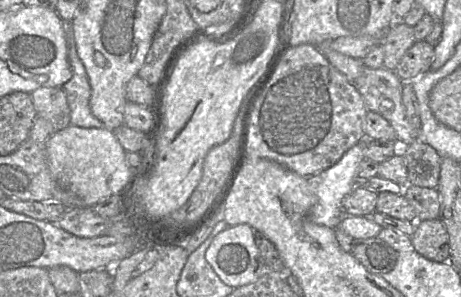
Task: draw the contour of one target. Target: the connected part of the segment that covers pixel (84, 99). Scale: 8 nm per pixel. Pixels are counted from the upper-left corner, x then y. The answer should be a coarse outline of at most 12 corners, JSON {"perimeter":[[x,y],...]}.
{"perimeter":[[65,22],[72,77],[62,88],[70,125],[102,128],[91,112],[91,87],[78,56],[72,24]]}

